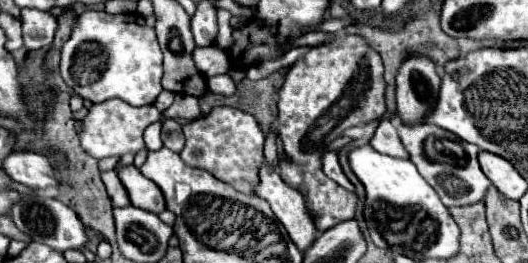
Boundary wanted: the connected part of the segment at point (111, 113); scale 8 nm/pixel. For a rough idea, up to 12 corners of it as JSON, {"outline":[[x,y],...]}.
{"outline":[[155,105],[91,107],[81,145],[97,159],[145,149]]}

